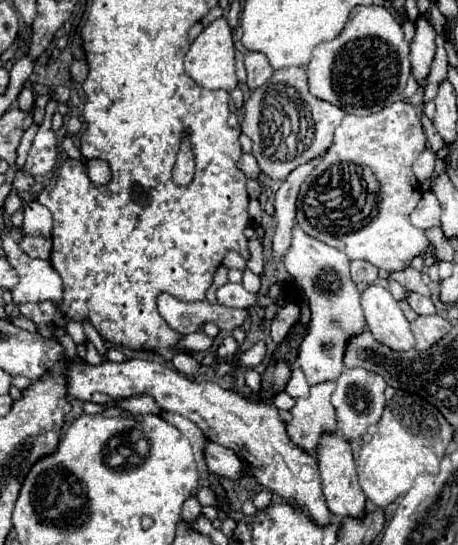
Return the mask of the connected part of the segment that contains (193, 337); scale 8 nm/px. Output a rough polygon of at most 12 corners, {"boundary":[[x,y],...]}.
{"boundary":[[204,331],[190,333],[180,341],[180,349],[196,353],[208,351],[214,337]]}

